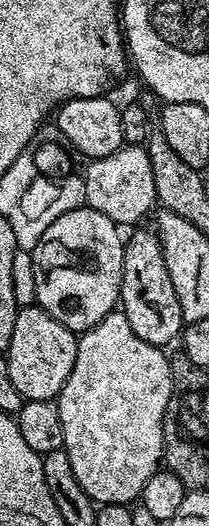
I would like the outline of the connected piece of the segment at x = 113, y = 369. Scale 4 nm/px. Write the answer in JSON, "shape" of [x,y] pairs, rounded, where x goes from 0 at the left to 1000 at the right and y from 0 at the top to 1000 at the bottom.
{"shape":[[[531,591],[469,618],[397,631],[364,646],[364,684],[316,732],[263,760],[297,793],[301,856],[335,869],[335,892],[373,907],[373,922],[464,960],[656,954],[718,907],[770,894],[785,871],[785,800],[809,787],[823,747],[823,694],[809,677],[761,660],[718,656],[622,625],[589,591]]]}

